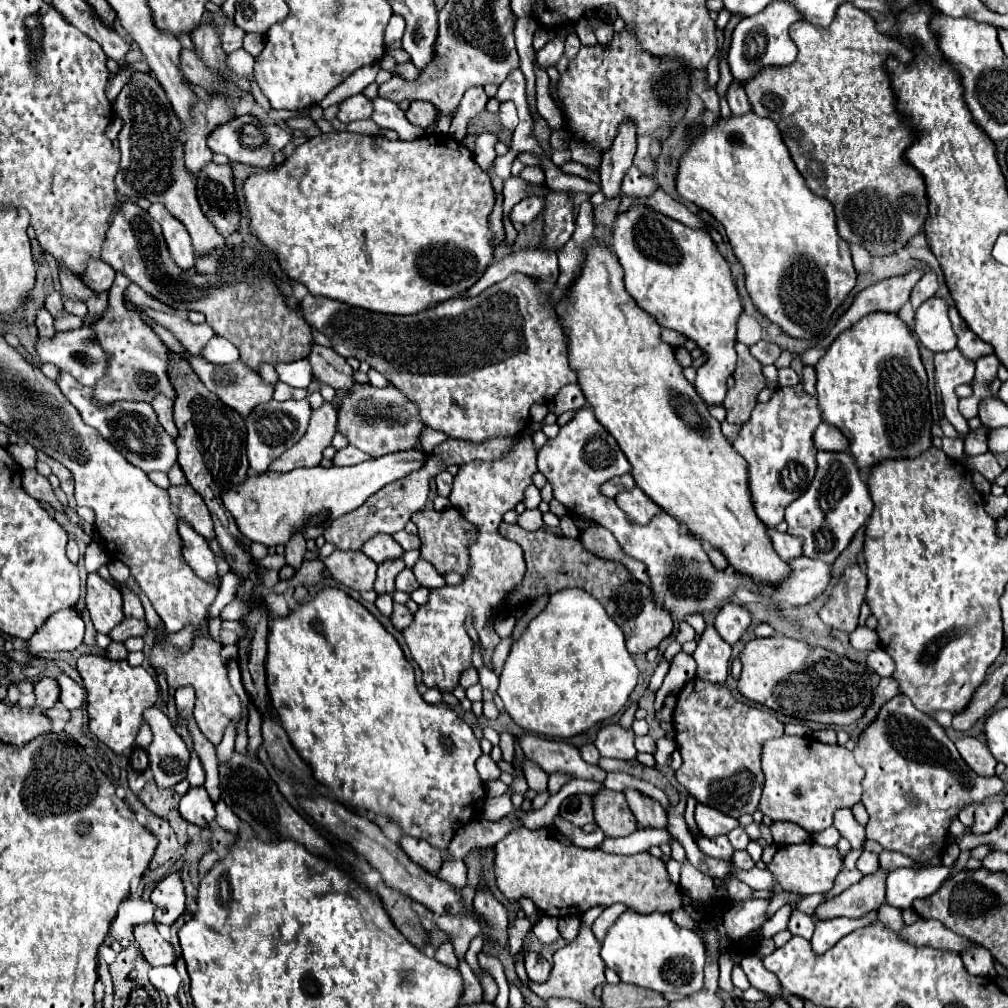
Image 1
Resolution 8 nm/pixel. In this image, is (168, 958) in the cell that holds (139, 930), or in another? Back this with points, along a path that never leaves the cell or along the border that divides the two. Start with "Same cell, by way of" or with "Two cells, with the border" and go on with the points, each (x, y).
Same cell, by way of (151, 944)

